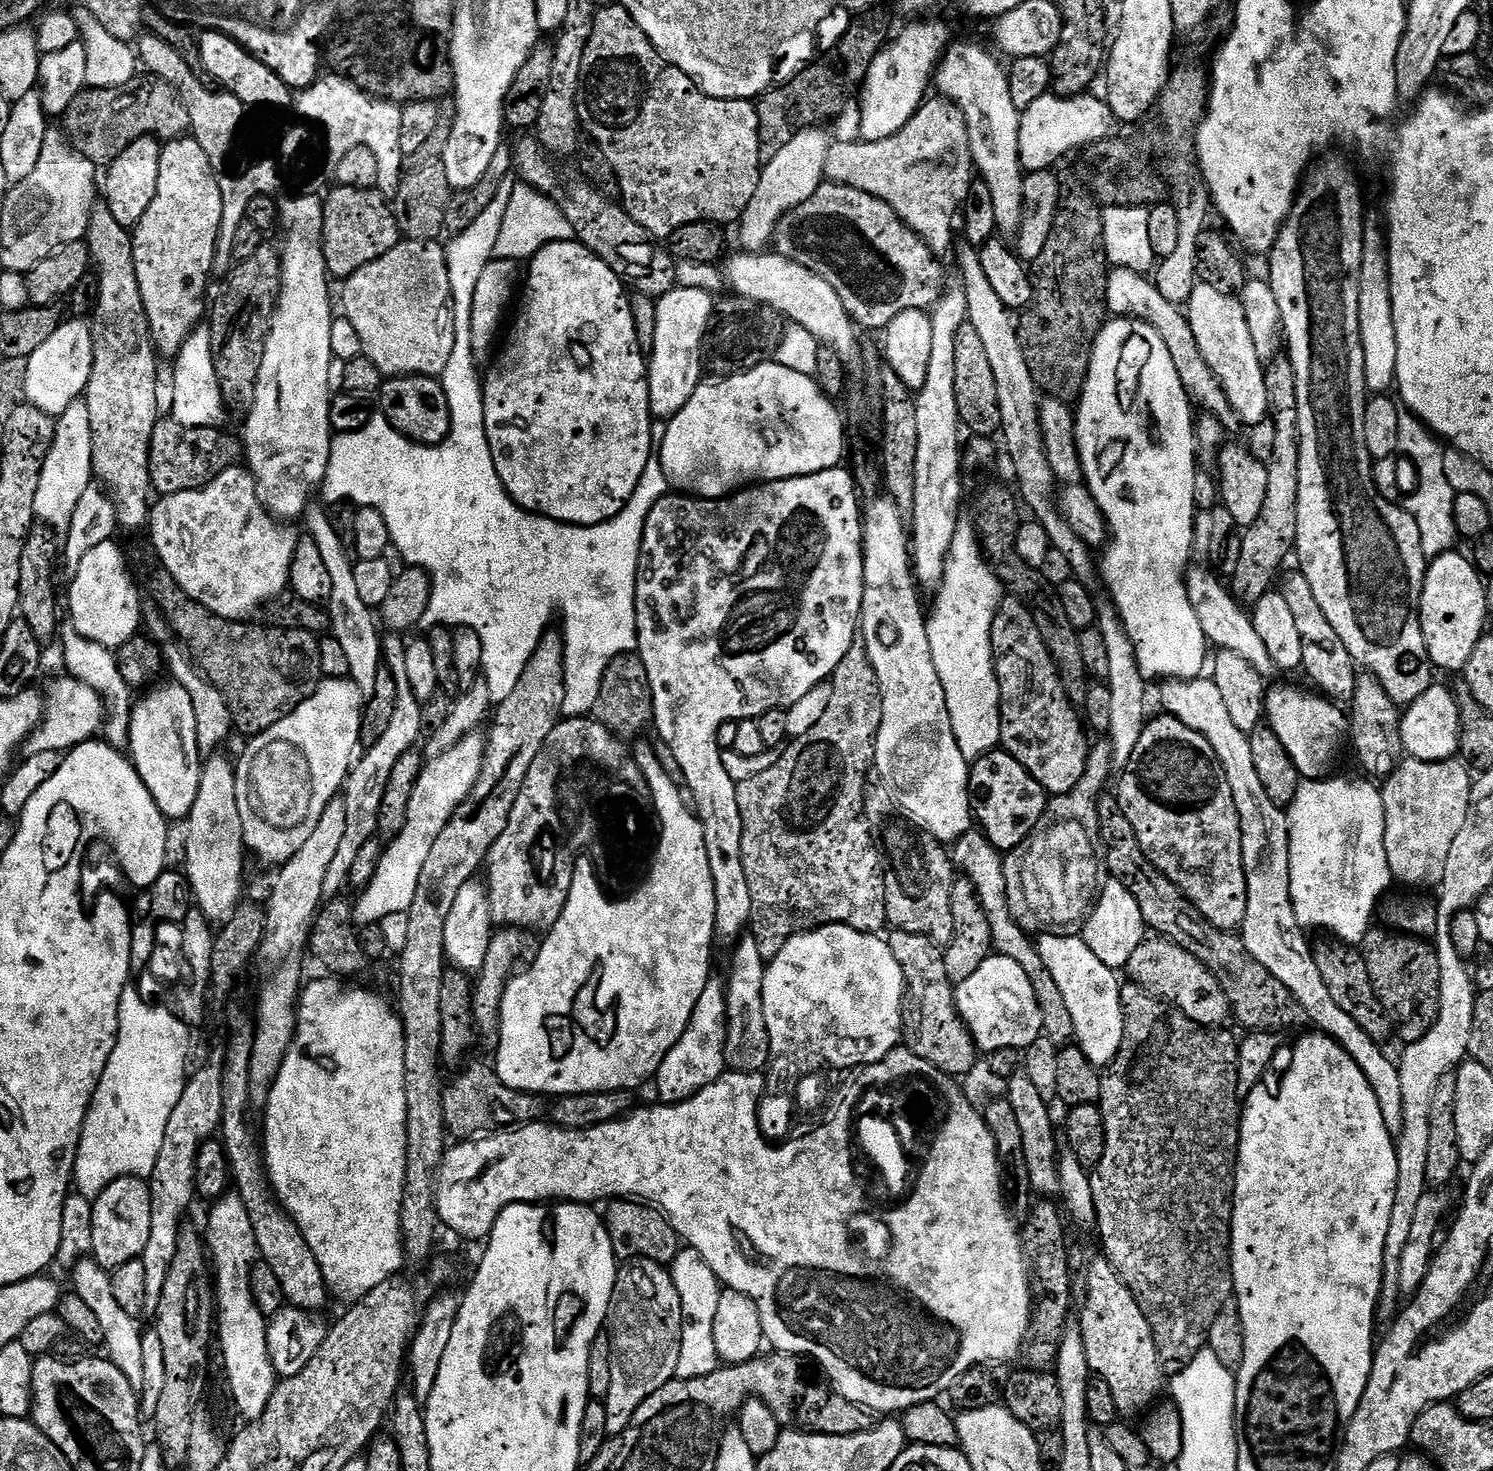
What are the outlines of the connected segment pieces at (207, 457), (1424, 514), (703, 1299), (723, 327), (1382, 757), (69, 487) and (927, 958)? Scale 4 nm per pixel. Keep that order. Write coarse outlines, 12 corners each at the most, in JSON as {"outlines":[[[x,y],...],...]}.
{"outlines":[[[157,419],[148,473],[160,496],[205,488],[245,459],[215,428]],[[1398,410],[1400,452],[1420,475],[1402,504],[1428,558],[1453,551],[1456,491],[1441,441]],[[684,1246],[670,1265],[682,1298],[676,1379],[702,1378],[714,1350],[720,1279]],[[715,301],[702,364],[727,378],[767,364],[786,321],[774,306]],[[1371,674],[1356,677],[1350,748],[1372,778],[1402,759],[1401,709]],[[90,410],[56,420],[36,520],[67,534],[93,484]],[[886,936],[904,975],[903,1045],[963,1078],[978,1049],[941,945]]]}

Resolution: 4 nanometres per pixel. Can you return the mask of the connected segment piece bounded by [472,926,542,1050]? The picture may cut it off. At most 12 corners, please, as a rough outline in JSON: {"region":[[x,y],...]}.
{"region":[[526,928],[493,931],[475,981],[478,1040],[500,1042],[506,986],[531,966],[541,937]]}

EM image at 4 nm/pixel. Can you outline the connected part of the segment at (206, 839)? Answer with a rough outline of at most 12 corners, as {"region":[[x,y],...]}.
{"region":[[203,761],[186,875],[209,921],[245,895],[236,764]]}

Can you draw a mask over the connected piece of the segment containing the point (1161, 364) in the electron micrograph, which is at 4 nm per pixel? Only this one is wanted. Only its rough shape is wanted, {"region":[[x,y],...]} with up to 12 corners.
{"region":[[1112,318],[1074,408],[1145,681],[1195,680],[1193,401]]}

